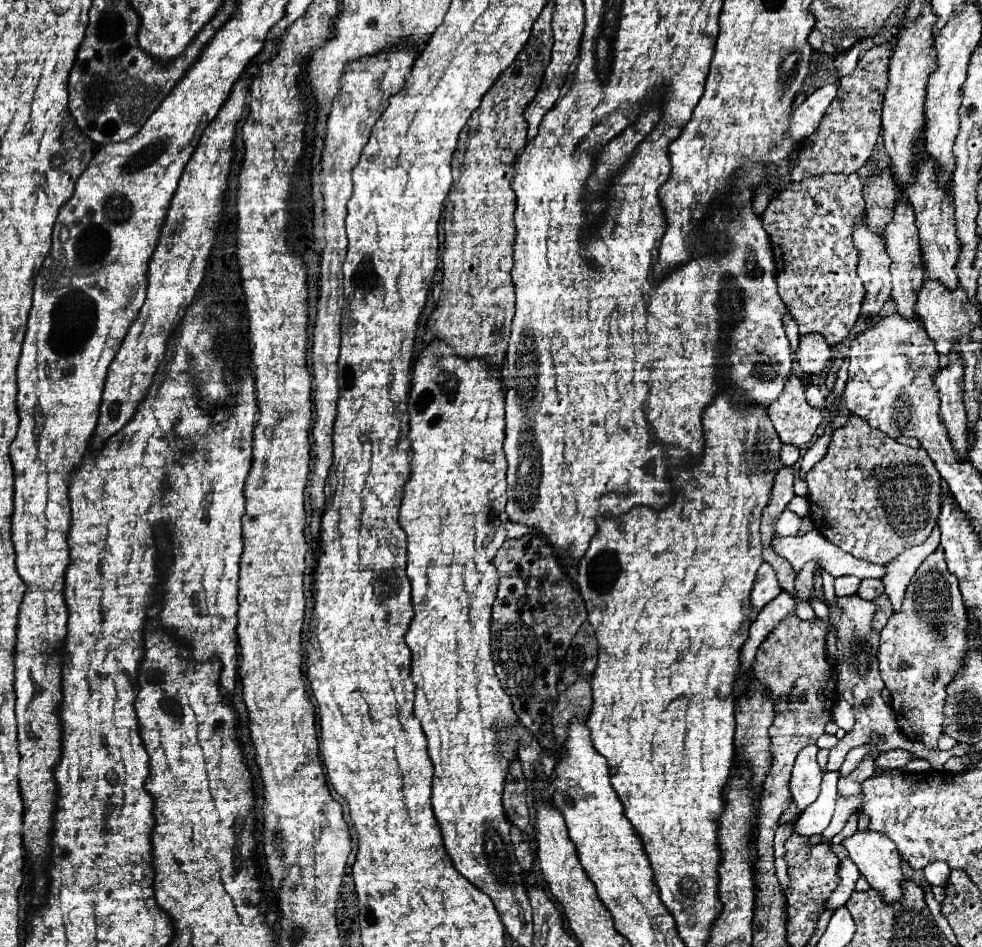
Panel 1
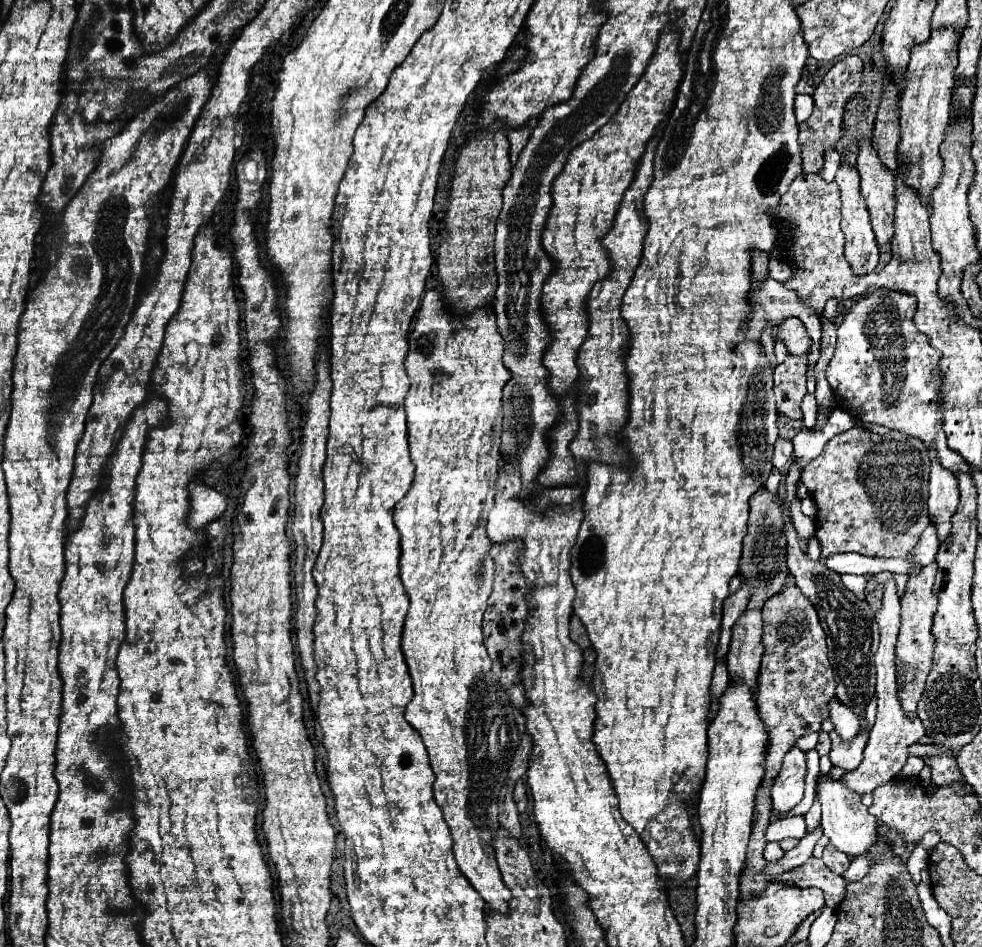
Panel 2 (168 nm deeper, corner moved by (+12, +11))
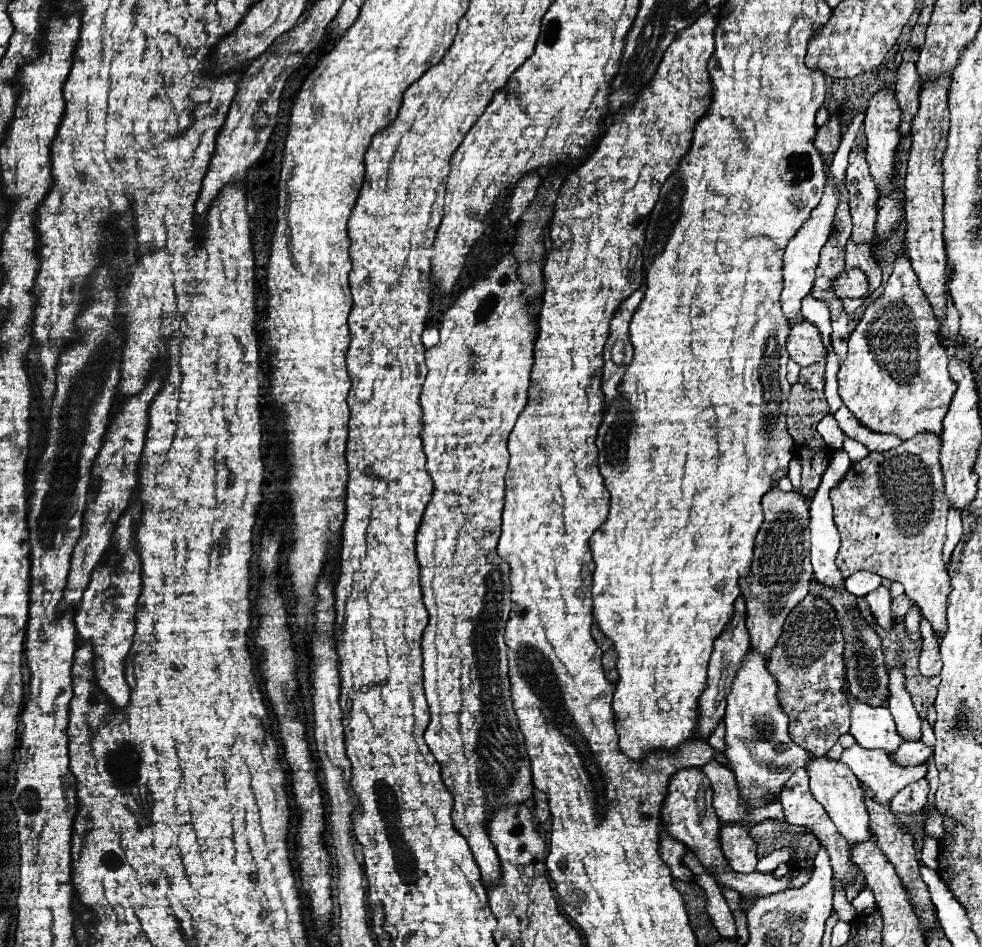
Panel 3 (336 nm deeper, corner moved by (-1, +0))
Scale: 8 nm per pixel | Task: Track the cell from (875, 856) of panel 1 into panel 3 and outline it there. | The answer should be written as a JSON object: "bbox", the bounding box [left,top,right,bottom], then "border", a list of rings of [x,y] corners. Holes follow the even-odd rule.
{"bbox":[807,757,871,847],"border":[[[813,757],[813,761],[807,765],[807,773],[811,779],[813,797],[825,807],[837,831],[847,839],[847,843],[853,847],[857,843],[869,841],[871,829],[869,829],[869,813],[865,809],[865,791],[861,789],[861,783],[851,773],[851,769],[845,767],[841,761],[831,761],[827,757]]]}

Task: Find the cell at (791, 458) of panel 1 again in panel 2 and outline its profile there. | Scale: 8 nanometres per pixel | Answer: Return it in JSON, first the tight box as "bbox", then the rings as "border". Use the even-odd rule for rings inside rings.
{"bbox":[772,438,792,470],"border":[[[778,438],[774,444],[774,460],[772,460],[774,468],[782,470],[790,460],[792,460],[792,440]]]}

